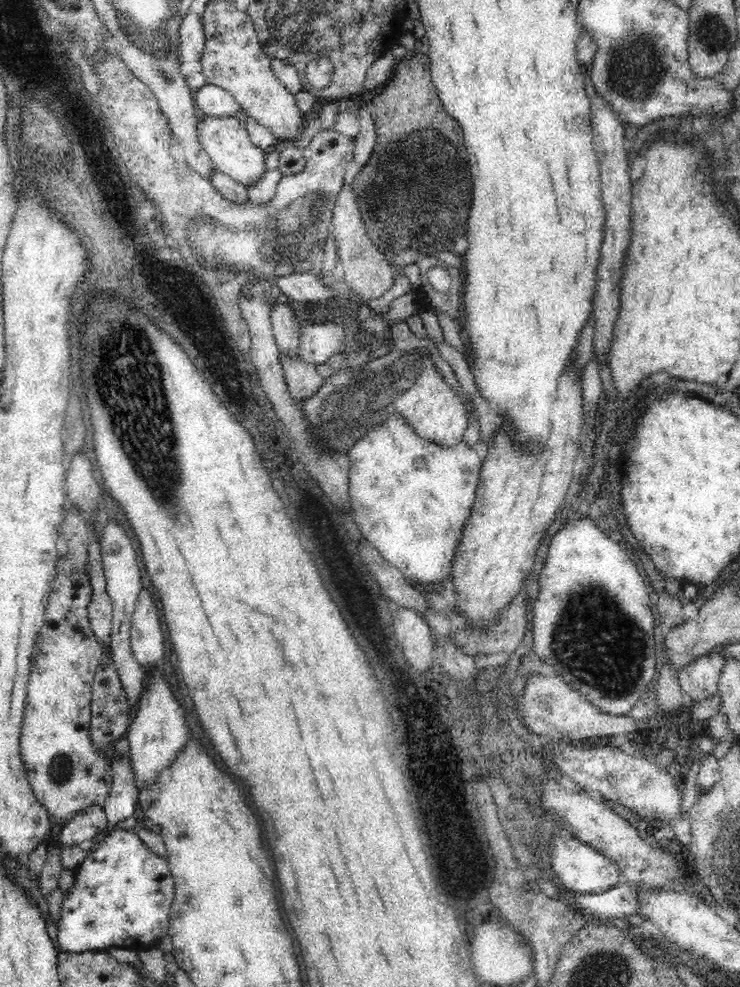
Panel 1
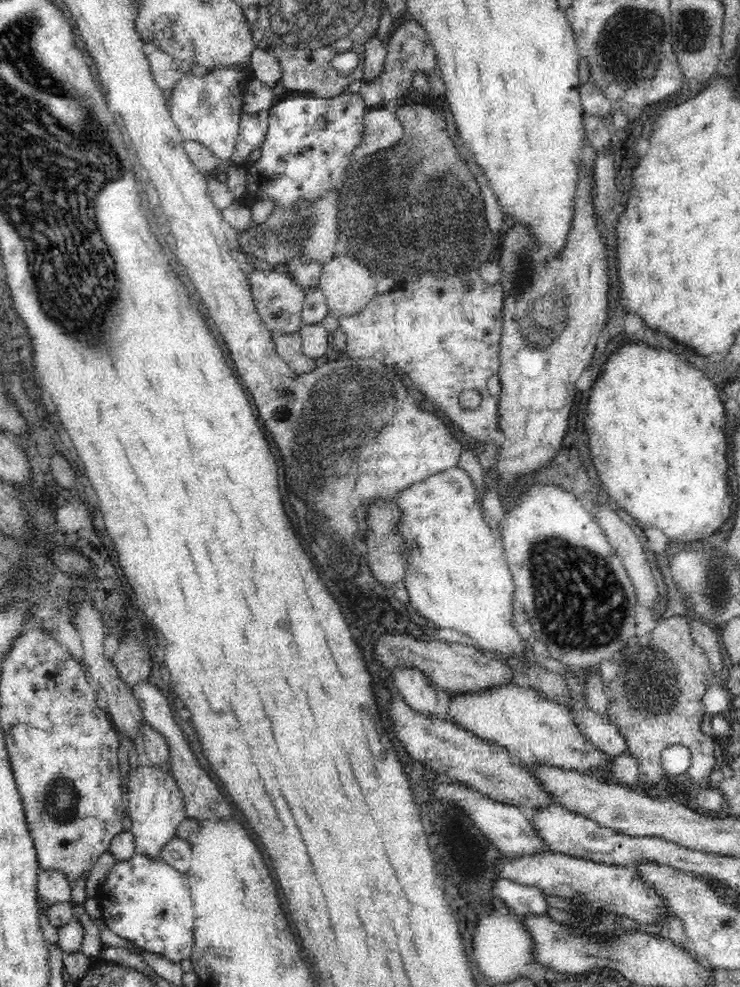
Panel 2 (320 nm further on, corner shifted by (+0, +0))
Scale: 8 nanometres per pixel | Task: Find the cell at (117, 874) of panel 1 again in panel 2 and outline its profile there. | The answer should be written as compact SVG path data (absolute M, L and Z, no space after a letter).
M135 852L130 862L116 862L94 898L102 904L102 918L118 938L126 938L141 951L182 963L193 952L196 918L186 874L161 860Z

